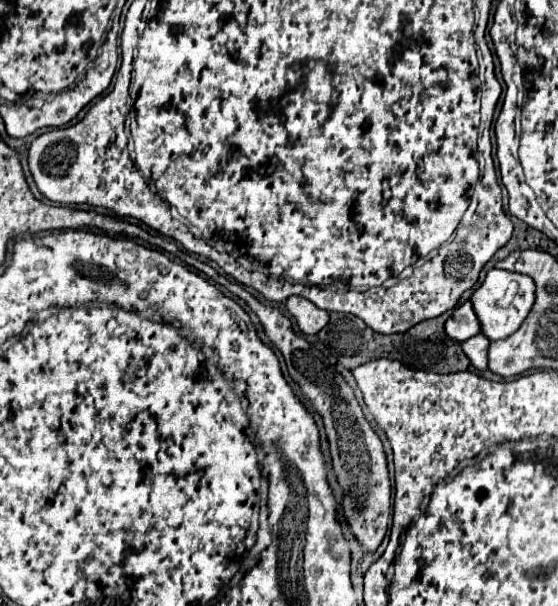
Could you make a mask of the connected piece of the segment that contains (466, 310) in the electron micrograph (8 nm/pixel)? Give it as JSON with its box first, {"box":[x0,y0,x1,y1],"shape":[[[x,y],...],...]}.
{"box":[445,301,481,341],"shape":[[[465,301],[455,309],[453,317],[449,317],[445,323],[445,331],[447,335],[451,335],[451,339],[457,339],[457,341],[465,341],[481,333],[481,323],[473,311],[471,301]]]}

